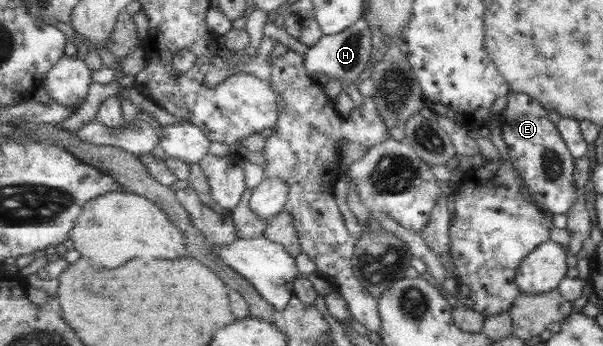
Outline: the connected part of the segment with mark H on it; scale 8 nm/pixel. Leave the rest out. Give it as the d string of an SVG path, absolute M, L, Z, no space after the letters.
M363 16L355 25L350 26L340 34L326 34L313 46L309 46L305 52L306 65L312 70L313 76L321 79L319 72L328 74L330 78L346 80L343 85L345 89L350 81L356 80L364 68L368 68L368 60L372 58L372 26L368 24L367 18Z

